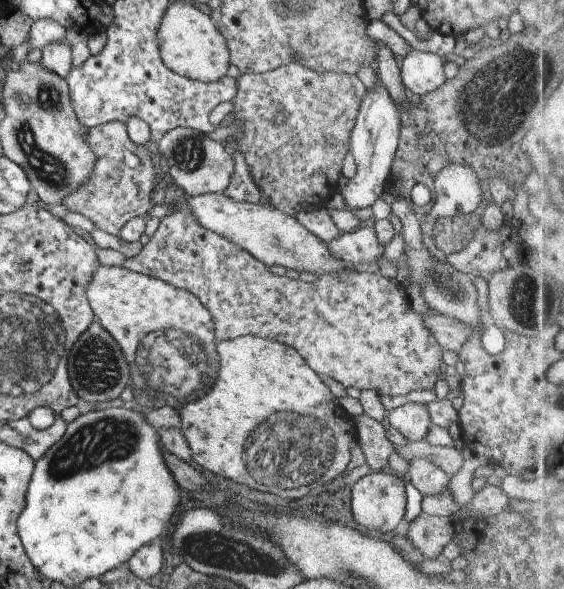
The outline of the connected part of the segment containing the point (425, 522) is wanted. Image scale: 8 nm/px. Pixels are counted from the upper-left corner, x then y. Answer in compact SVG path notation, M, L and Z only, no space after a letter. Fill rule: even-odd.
M420 513L406 528L406 536L411 540L413 548L419 550L423 559L428 560L441 558L441 549L453 537L452 521L446 517Z

